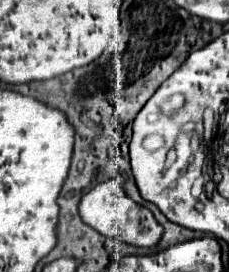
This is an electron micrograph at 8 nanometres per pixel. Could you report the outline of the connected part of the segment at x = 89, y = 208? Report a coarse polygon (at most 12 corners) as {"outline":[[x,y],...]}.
{"outline":[[117,179],[85,193],[79,215],[101,235],[153,247],[163,227]]}

